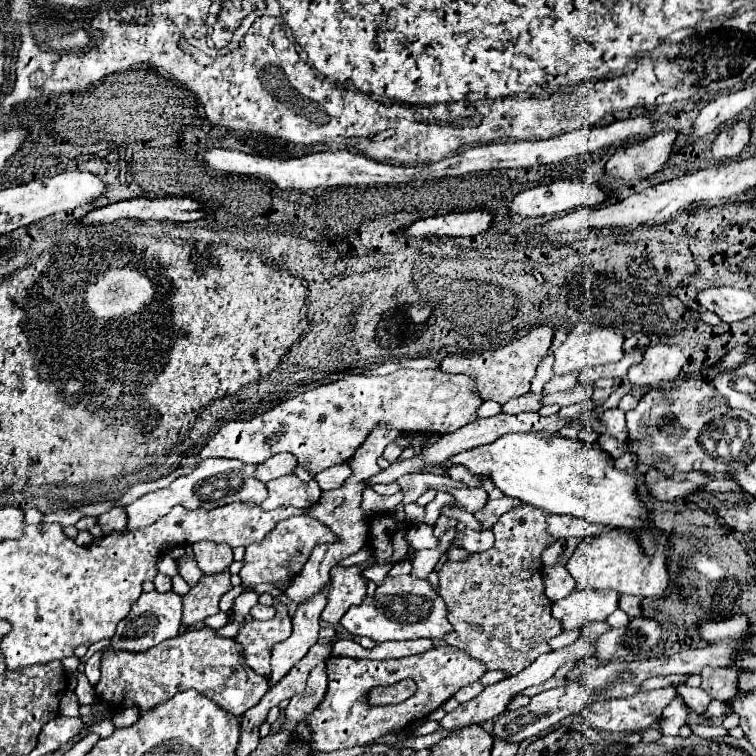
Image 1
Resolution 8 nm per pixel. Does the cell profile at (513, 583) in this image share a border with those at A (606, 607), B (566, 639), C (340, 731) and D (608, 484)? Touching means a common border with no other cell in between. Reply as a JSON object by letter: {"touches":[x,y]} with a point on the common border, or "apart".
{"A":{"touches":[555,618]},"B":{"touches":[552,637]},"C":{"touches":[469,655]},"D":{"touches":[535,507]}}

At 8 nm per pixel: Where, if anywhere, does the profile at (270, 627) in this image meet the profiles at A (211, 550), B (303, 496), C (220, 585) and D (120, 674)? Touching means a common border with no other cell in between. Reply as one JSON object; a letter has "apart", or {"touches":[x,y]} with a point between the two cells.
{"A":"apart","B":"apart","C":"apart","D":{"touches":[244,659]}}

